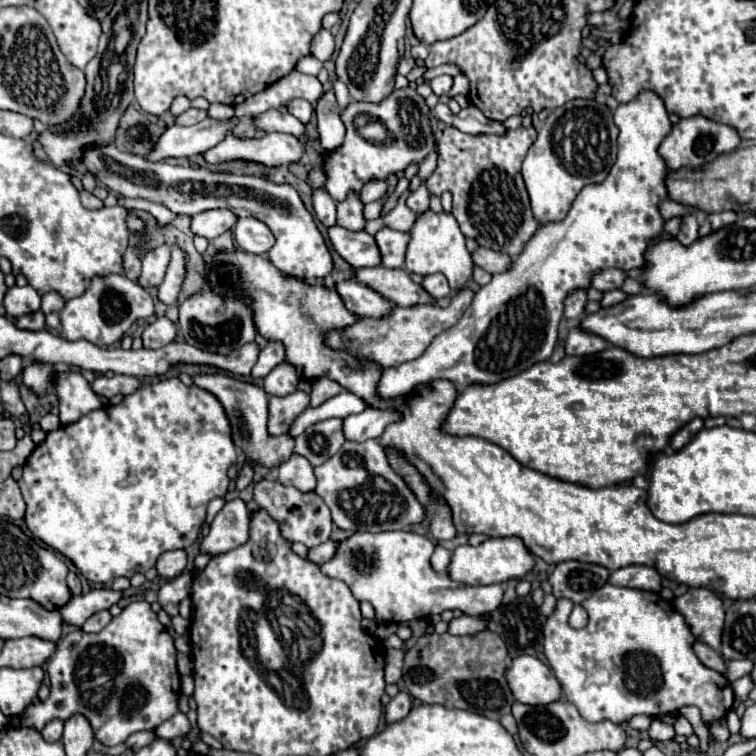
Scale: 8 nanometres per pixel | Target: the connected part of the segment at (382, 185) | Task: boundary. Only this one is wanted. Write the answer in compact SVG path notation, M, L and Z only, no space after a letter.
M369 181L363 191L361 191L361 203L371 203L387 193L387 183L385 181Z

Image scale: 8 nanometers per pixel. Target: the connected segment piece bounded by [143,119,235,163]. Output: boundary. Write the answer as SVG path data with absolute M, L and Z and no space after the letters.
M205 119L191 127L173 125L159 137L159 141L153 145L153 151L149 151L149 155L143 155L143 159L149 159L151 163L159 163L171 157L191 157L203 153L209 147L217 145L225 137L225 133L233 127L235 127L235 119L227 123Z

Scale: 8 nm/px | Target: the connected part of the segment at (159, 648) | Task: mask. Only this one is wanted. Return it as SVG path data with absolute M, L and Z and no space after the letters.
M147 601L129 603L111 623L99 633L85 633L81 629L71 631L57 643L57 651L47 663L47 675L51 681L51 693L45 701L31 703L19 715L21 727L41 731L45 723L53 719L67 721L71 715L83 715L95 733L95 739L103 745L119 745L137 731L155 731L163 721L173 717L179 699L179 673L175 665L175 645L169 631L159 623L157 613L151 611Z

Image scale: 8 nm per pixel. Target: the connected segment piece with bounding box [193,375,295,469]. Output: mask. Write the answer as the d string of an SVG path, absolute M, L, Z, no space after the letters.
M197 375L197 377L193 377L193 381L197 387L213 393L219 399L219 403L225 407L225 415L231 425L233 443L235 443L235 447L241 449L245 461L249 461L253 465L267 467L267 469L275 469L281 463L285 463L285 459L289 459L289 455L293 455L295 439L291 435L275 437L275 435L269 435L269 431L267 431L269 399L261 387L237 381L227 375Z

